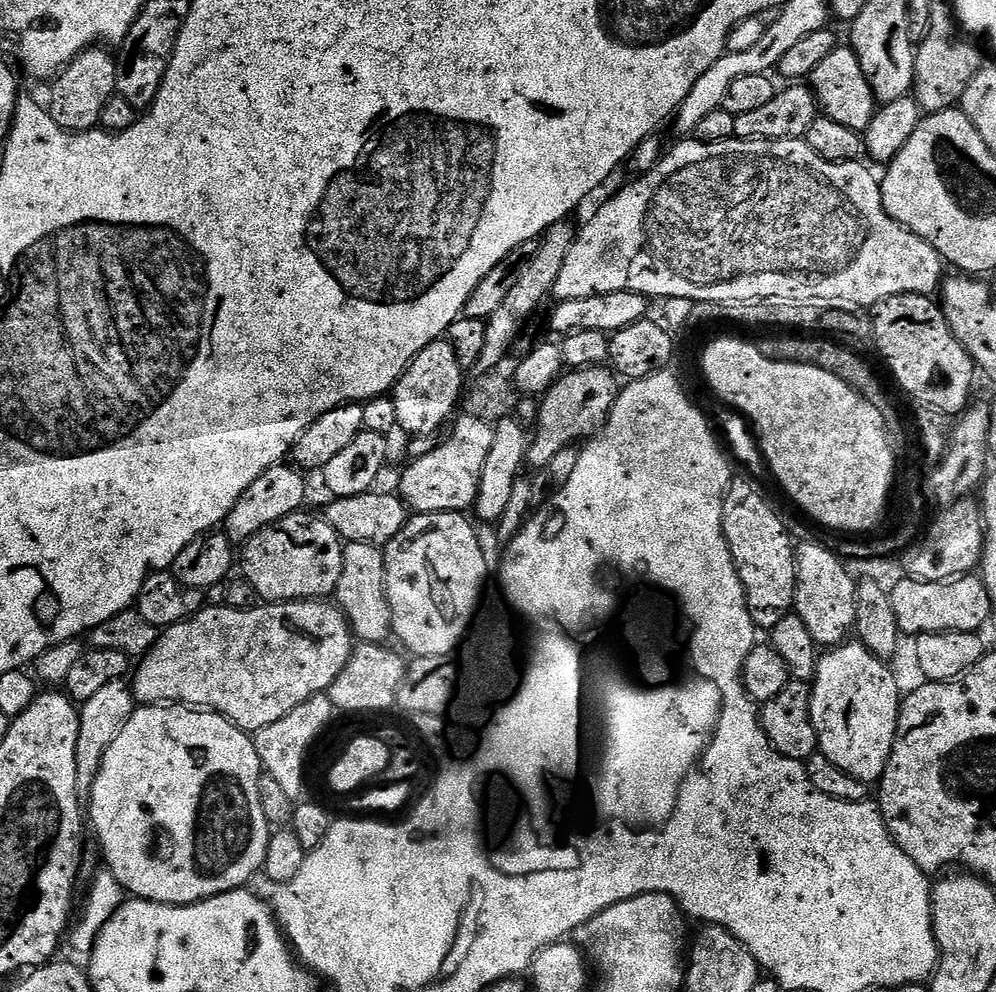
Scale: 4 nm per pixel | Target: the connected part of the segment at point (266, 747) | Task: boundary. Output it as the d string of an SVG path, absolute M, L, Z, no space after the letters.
M327 694L311 696L306 702L302 702L290 714L278 718L278 722L270 722L262 730L254 733L258 758L263 771L276 779L290 794L293 802L299 801L304 792L304 780L306 784L306 765L309 763L308 751L324 735L324 727L334 717L334 709Z

